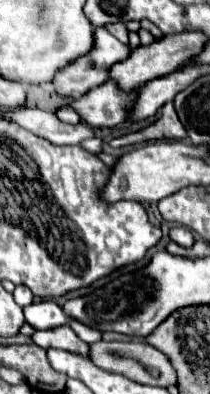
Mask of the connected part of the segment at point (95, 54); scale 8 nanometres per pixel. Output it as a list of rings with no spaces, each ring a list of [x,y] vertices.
[[[104,27],[96,29],[94,37],[94,49],[88,55],[76,59],[72,65],[64,67],[56,75],[54,87],[60,95],[76,99],[88,89],[102,85],[108,79],[110,67],[118,61],[124,61],[130,55],[130,45],[120,43]]]

